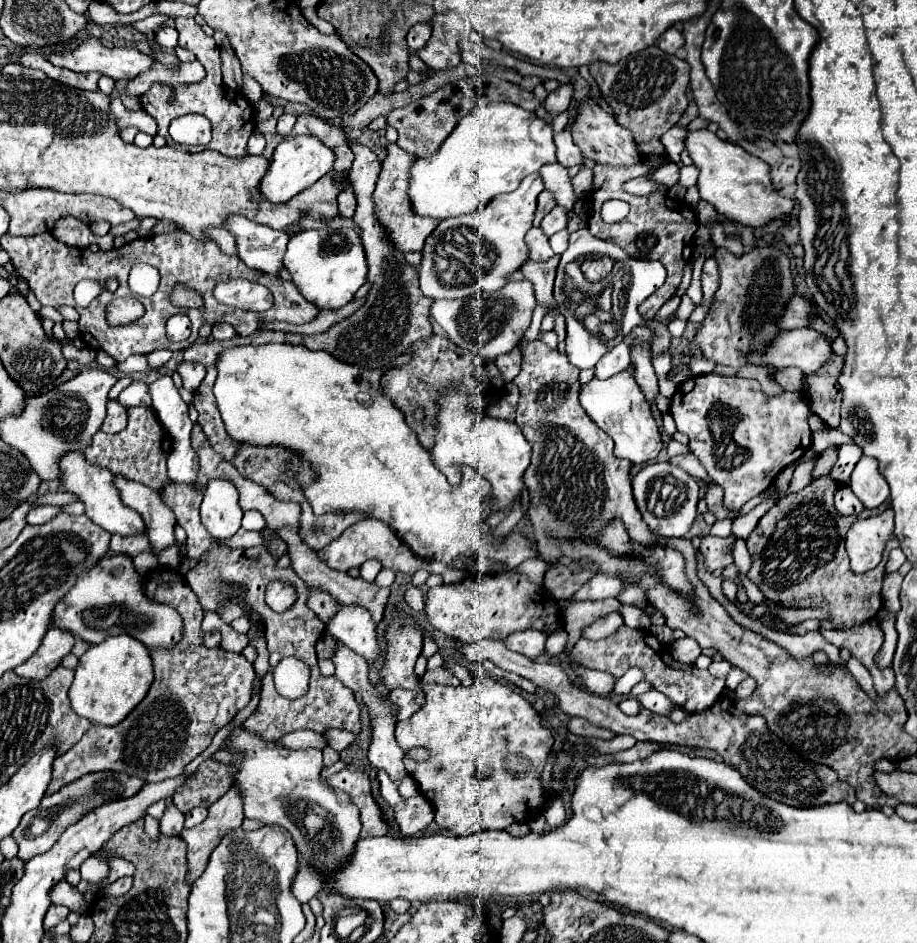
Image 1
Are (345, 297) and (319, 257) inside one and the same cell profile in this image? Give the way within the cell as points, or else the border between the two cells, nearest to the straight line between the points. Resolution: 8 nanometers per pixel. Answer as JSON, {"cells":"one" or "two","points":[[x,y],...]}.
{"cells":"one","points":[[331,288]]}

